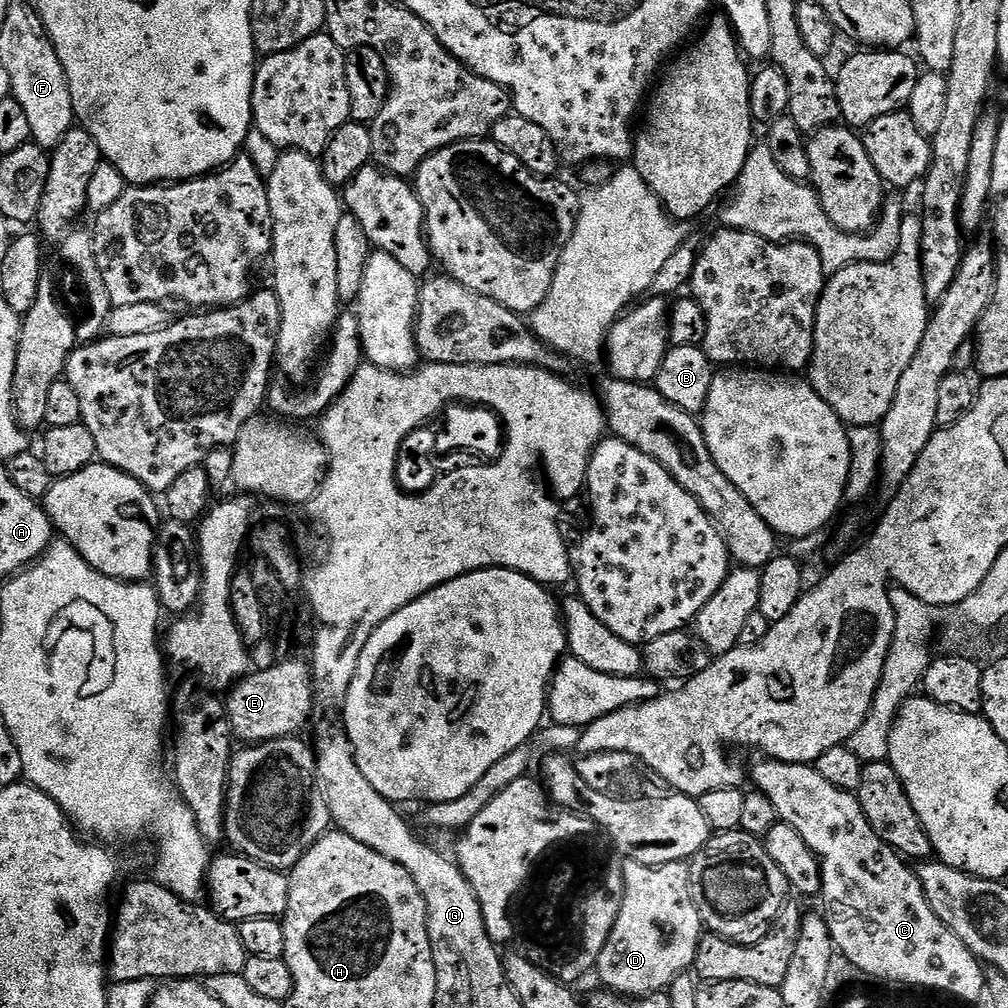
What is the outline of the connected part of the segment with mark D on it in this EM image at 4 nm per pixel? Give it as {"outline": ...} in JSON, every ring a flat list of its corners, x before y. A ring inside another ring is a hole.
{"outline":[[625,859,622,867,624,870,622,910,618,910,618,922,614,922,610,938,606,938,595,971,600,972,600,980,604,983,601,985,607,991,618,992,625,998,650,996,665,991,674,977,689,971,695,965,702,935,702,921,698,914,698,906,692,897,690,867,685,861,646,866,637,860]]}

